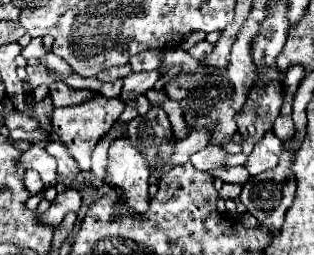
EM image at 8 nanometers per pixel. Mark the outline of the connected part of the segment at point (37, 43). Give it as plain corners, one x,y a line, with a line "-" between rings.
32,38
32,42
22,50
24,58
42,58
46,54
46,46
42,44
42,38

